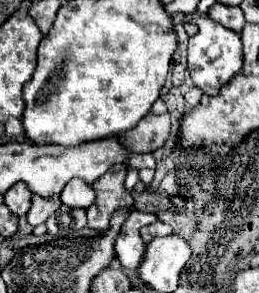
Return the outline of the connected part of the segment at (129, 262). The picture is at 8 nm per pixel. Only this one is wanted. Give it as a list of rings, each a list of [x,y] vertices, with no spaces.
[[[133,210],[127,218],[127,222],[121,226],[121,232],[115,240],[115,254],[121,260],[123,268],[131,268],[135,270],[141,264],[143,252],[145,252],[145,242],[141,240],[141,226],[155,222],[157,216],[155,214],[147,214],[147,212],[139,212]]]

